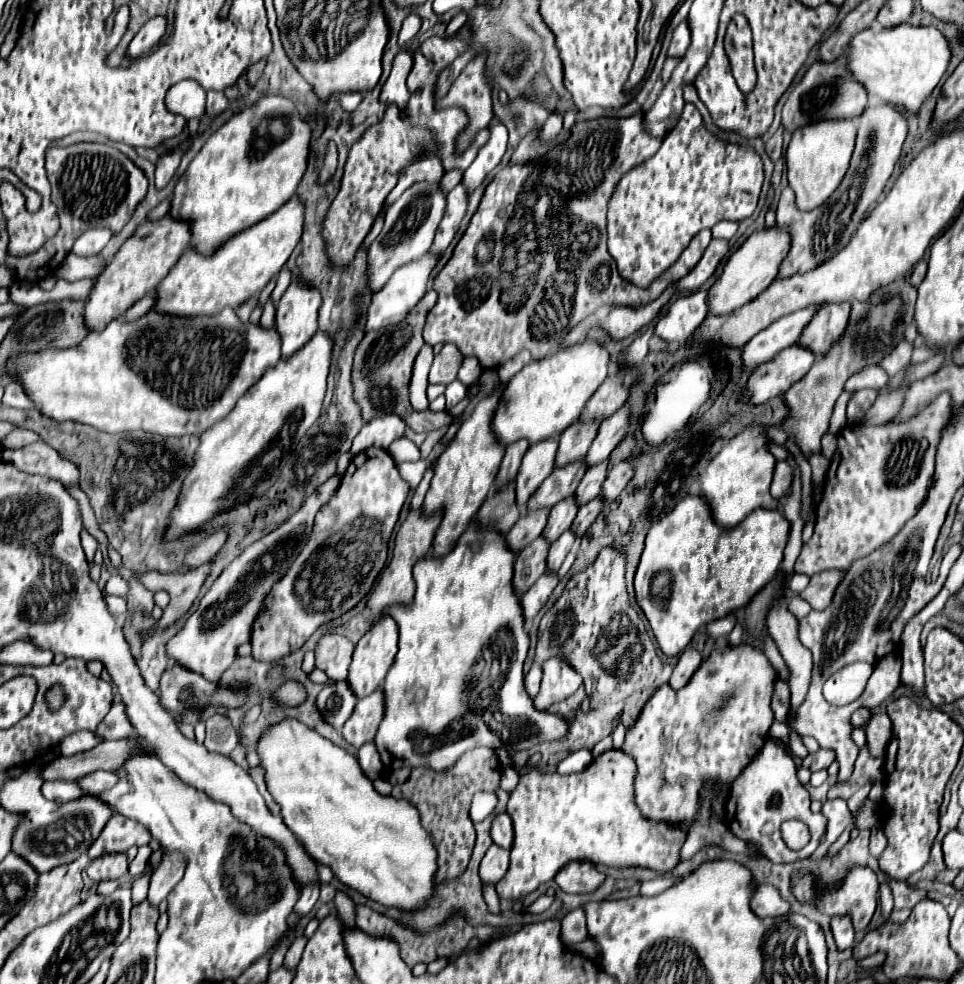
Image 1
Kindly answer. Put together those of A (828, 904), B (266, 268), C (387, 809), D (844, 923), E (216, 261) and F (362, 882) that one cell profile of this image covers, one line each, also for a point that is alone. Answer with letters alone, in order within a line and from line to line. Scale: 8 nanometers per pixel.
A
B E
C F
D

